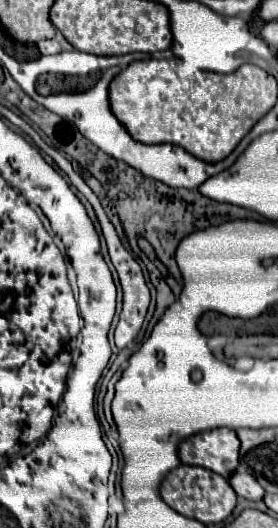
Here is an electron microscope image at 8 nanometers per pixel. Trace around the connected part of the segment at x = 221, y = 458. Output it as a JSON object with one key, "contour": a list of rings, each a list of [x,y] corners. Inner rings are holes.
{"contour":[[[229,427],[197,433],[181,441],[179,459],[185,465],[199,465],[229,479],[239,463],[239,437]]]}

